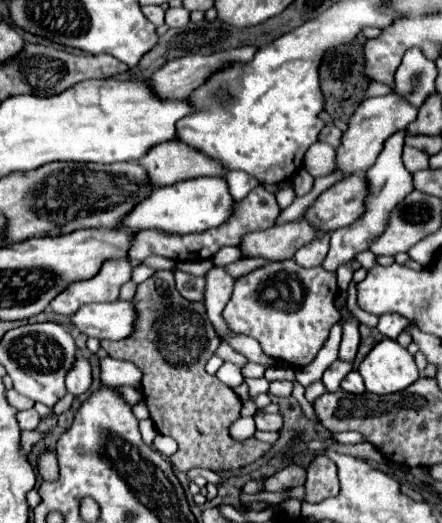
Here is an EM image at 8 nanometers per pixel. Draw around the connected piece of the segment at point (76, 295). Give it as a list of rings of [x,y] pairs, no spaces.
[[[110,260],[92,280],[76,282],[72,288],[66,288],[56,300],[52,300],[52,310],[56,314],[72,316],[80,306],[92,302],[114,302],[120,296],[122,284],[132,278],[132,266],[128,260]]]

